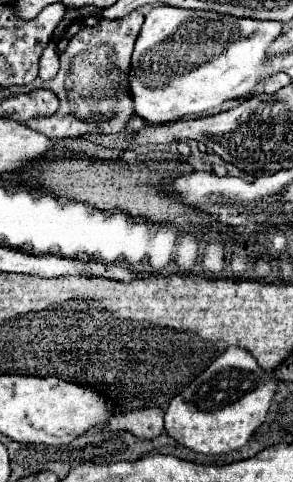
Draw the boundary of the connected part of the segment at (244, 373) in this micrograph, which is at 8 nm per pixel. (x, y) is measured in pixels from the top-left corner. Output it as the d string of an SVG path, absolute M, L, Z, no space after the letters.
M228 347L204 373L170 401L164 415L164 427L170 437L196 453L216 455L240 449L264 423L276 393L276 383L274 375L262 369L250 353L240 347Z

